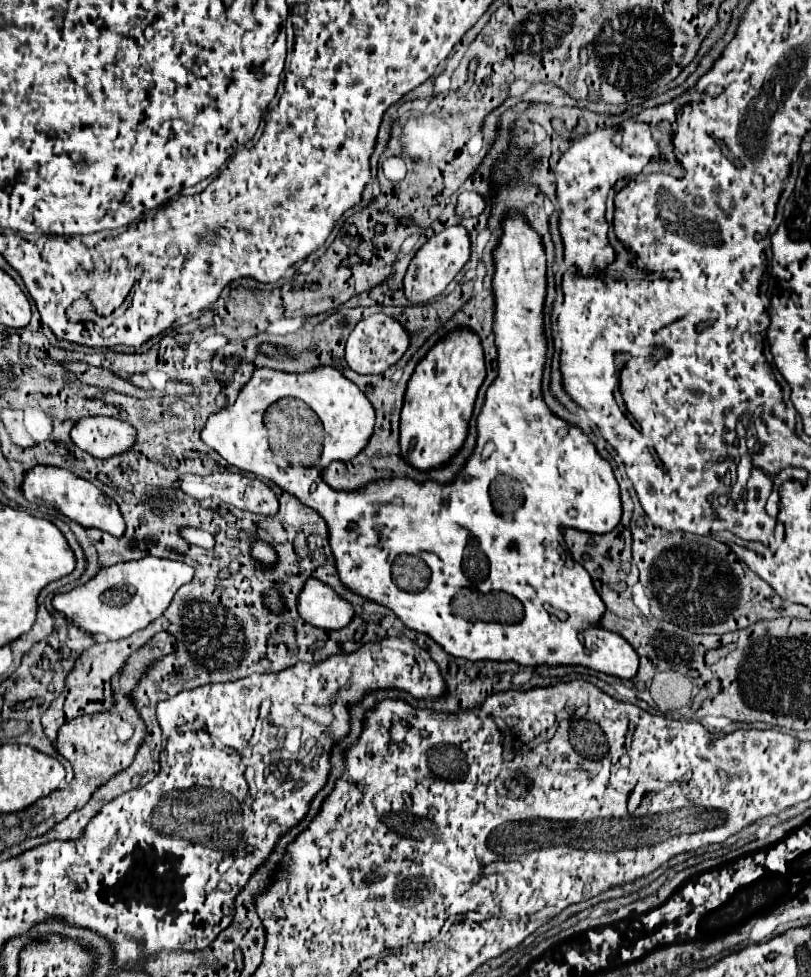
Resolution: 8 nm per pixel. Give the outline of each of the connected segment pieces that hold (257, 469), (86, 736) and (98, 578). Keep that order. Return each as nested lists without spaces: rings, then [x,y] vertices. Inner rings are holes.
[[[511,213],[511,217],[503,223],[503,237],[493,253],[495,257],[495,277],[493,277],[493,293],[495,293],[495,341],[497,341],[497,349],[499,349],[499,375],[497,379],[491,383],[491,387],[487,389],[487,399],[485,399],[485,405],[479,413],[479,419],[477,419],[477,447],[475,447],[475,453],[471,455],[471,459],[467,461],[465,469],[459,473],[459,477],[449,483],[449,485],[439,485],[439,483],[433,483],[433,481],[425,481],[425,483],[415,483],[411,479],[399,479],[399,481],[379,481],[379,483],[369,483],[367,489],[379,489],[379,493],[387,493],[387,497],[391,497],[391,507],[375,507],[375,501],[379,495],[373,495],[373,491],[365,491],[365,493],[339,493],[339,491],[333,491],[333,489],[325,489],[325,483],[323,481],[317,481],[313,483],[313,467],[291,467],[283,457],[277,457],[271,447],[269,447],[269,441],[267,441],[267,427],[265,427],[265,413],[271,405],[275,405],[275,393],[279,393],[279,389],[287,389],[287,393],[291,393],[291,389],[299,389],[299,401],[301,401],[301,395],[305,399],[305,395],[313,397],[313,405],[317,407],[317,415],[325,427],[325,441],[323,441],[323,455],[319,459],[319,465],[315,469],[319,469],[319,473],[323,473],[323,469],[331,463],[331,461],[349,461],[353,459],[353,455],[357,455],[369,441],[369,435],[373,433],[373,425],[375,425],[375,411],[373,411],[373,405],[369,403],[369,399],[363,395],[363,391],[349,379],[343,377],[343,373],[339,373],[337,369],[333,367],[317,367],[313,371],[307,371],[303,377],[299,377],[299,381],[291,381],[291,377],[287,377],[287,385],[267,385],[267,377],[251,377],[251,381],[241,389],[237,401],[225,409],[221,409],[219,413],[211,415],[203,433],[201,433],[201,439],[211,447],[215,449],[225,461],[229,461],[233,467],[245,471],[245,473],[253,473],[257,477],[263,477],[263,479],[269,479],[273,481],[275,485],[279,485],[283,491],[295,495],[303,505],[315,509],[323,521],[327,521],[327,529],[329,529],[329,541],[331,541],[331,553],[335,557],[335,567],[339,569],[339,579],[343,581],[343,585],[349,585],[349,589],[365,599],[371,599],[387,609],[393,609],[393,613],[403,621],[403,625],[407,629],[413,629],[413,631],[419,631],[419,633],[425,633],[429,635],[435,643],[439,643],[449,655],[453,657],[461,657],[461,659],[469,659],[469,661],[483,661],[483,659],[489,659],[489,661],[515,661],[519,665],[529,665],[529,667],[539,667],[539,665],[551,665],[551,667],[557,667],[557,665],[583,665],[583,667],[591,667],[591,669],[597,669],[601,673],[607,673],[607,675],[615,675],[615,663],[629,663],[633,665],[633,671],[637,675],[637,669],[639,669],[639,655],[633,651],[633,647],[623,641],[623,637],[603,629],[603,627],[597,627],[599,619],[603,617],[605,613],[605,605],[599,597],[599,593],[595,591],[593,587],[593,581],[587,570],[579,563],[571,565],[573,557],[571,553],[567,553],[567,545],[565,545],[565,539],[563,539],[563,529],[565,527],[571,527],[571,529],[579,529],[579,531],[585,531],[585,533],[593,533],[593,535],[603,535],[603,533],[609,533],[611,529],[615,529],[615,525],[619,523],[621,519],[621,497],[619,497],[619,485],[615,481],[615,475],[613,475],[613,469],[611,465],[599,457],[599,453],[595,451],[593,443],[587,439],[587,435],[583,435],[579,429],[575,429],[573,425],[565,423],[563,419],[555,417],[543,397],[541,397],[541,377],[543,377],[543,363],[545,363],[545,351],[547,351],[547,341],[545,341],[545,335],[543,335],[543,303],[545,303],[545,287],[547,287],[547,281],[545,281],[545,251],[543,251],[543,245],[541,245],[541,237],[527,225],[525,217],[521,215],[515,215]],[[487,443],[493,443],[493,453],[483,459],[483,449]],[[397,555],[415,555],[415,557],[421,557],[429,569],[431,569],[431,581],[427,585],[427,589],[423,593],[407,593],[407,591],[401,591],[395,583],[393,583],[393,577],[391,577],[391,563],[395,561]],[[459,589],[477,589],[481,593],[491,593],[491,591],[507,591],[511,595],[515,595],[523,607],[525,607],[525,617],[519,625],[513,625],[513,629],[497,629],[495,633],[495,639],[489,639],[489,629],[475,629],[475,623],[469,623],[461,617],[455,617],[453,613],[449,613],[449,603],[451,599],[455,597],[455,593],[459,593]],[[575,631],[575,639],[569,639],[569,633]],[[583,643],[585,643],[585,649],[595,649],[597,655],[613,655],[613,665],[611,663],[597,663],[597,657],[595,653],[585,653],[583,649]]]
[[[157,633],[145,647],[137,649],[129,657],[129,661],[123,665],[123,669],[117,673],[117,677],[111,679],[115,703],[109,711],[75,717],[59,729],[55,749],[73,765],[75,777],[65,789],[47,795],[45,805],[49,805],[51,809],[59,807],[59,805],[67,805],[67,815],[73,811],[79,811],[91,799],[91,795],[97,787],[101,787],[103,783],[107,783],[111,777],[115,777],[119,771],[127,769],[133,763],[135,753],[147,735],[147,727],[145,727],[143,719],[139,717],[139,713],[131,701],[131,691],[139,683],[141,675],[155,661],[159,661],[163,655],[169,655],[173,651],[175,651],[175,637],[171,633]]]
[[[143,557],[137,561],[117,563],[113,567],[103,567],[85,585],[71,589],[69,593],[59,593],[53,597],[53,607],[71,619],[77,627],[91,635],[105,635],[107,639],[123,639],[135,631],[145,629],[151,621],[163,615],[169,607],[175,591],[193,579],[193,567],[187,563]]]

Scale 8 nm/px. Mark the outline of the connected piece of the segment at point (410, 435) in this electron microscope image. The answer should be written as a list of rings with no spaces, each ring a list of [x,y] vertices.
[[[467,329],[441,339],[417,365],[401,409],[401,457],[417,471],[439,469],[457,455],[467,439],[477,391],[485,379],[485,359],[479,337]]]

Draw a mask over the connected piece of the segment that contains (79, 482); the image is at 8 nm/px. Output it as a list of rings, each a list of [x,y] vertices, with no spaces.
[[[35,465],[25,481],[23,481],[23,495],[33,503],[45,503],[55,509],[59,509],[65,517],[71,521],[77,521],[83,527],[95,527],[101,529],[113,537],[121,537],[125,531],[125,521],[119,511],[119,505],[109,499],[101,489],[97,489],[93,483],[73,475],[71,471],[63,469],[63,477],[49,477],[49,467],[53,465]]]

